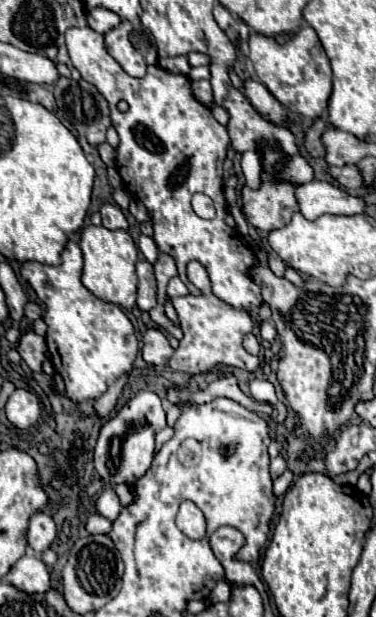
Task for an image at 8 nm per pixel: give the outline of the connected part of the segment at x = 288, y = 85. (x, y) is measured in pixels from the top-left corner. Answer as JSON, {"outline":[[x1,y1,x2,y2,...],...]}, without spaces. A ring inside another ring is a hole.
{"outline":[[304,25,284,45,278,45,274,39,254,33,250,37,250,61,258,79,288,111,308,119,318,119,328,111,328,97,332,95,330,61,324,53,324,47,320,45,316,31,310,25]]}

